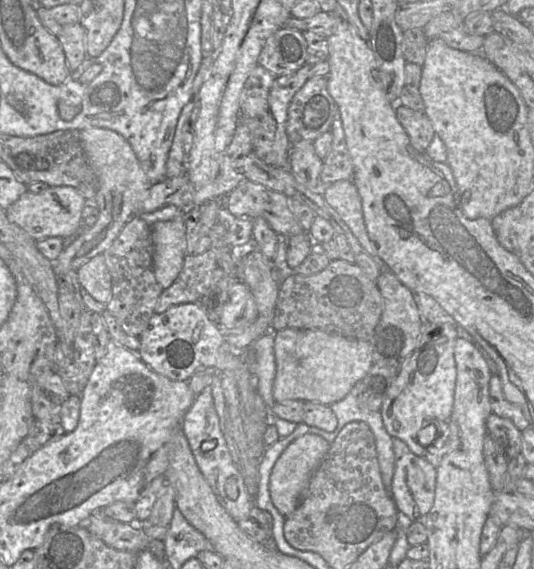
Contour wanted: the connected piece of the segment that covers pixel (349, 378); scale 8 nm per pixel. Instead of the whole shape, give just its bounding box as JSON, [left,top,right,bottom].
[274,328,374,405]

